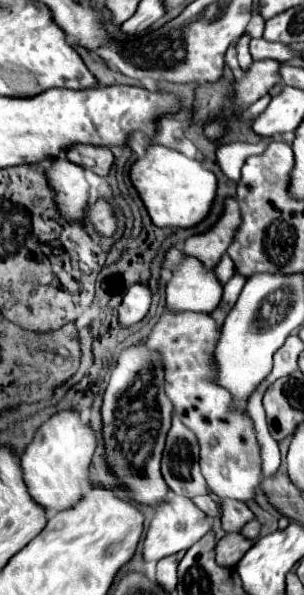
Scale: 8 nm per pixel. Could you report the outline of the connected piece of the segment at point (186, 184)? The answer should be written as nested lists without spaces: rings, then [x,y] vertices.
[[[160,144],[148,146],[146,156],[132,164],[130,182],[156,226],[190,228],[198,224],[208,214],[216,194],[216,176],[210,170],[206,170],[198,160]]]

